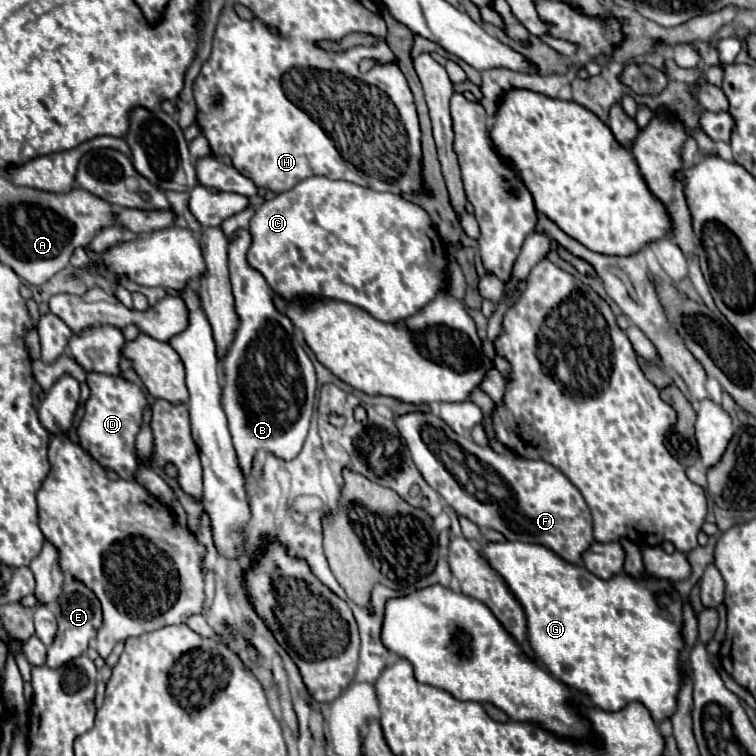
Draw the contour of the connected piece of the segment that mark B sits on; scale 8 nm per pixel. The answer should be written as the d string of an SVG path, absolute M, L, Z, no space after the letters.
M238 230L230 236L228 266L234 308L240 324L226 356L220 360L222 408L228 416L238 466L246 478L250 478L254 456L264 452L280 460L292 460L298 456L308 434L316 394L316 372L302 342L294 336L292 322L276 310L270 286L246 260L250 242L248 230Z

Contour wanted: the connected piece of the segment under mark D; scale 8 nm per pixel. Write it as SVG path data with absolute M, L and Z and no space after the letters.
M88 374L86 380L92 394L90 400L86 402L84 416L78 424L80 446L88 450L102 468L116 472L124 480L132 480L132 474L136 470L134 438L142 424L142 410L146 408L146 396L136 384L116 376Z

